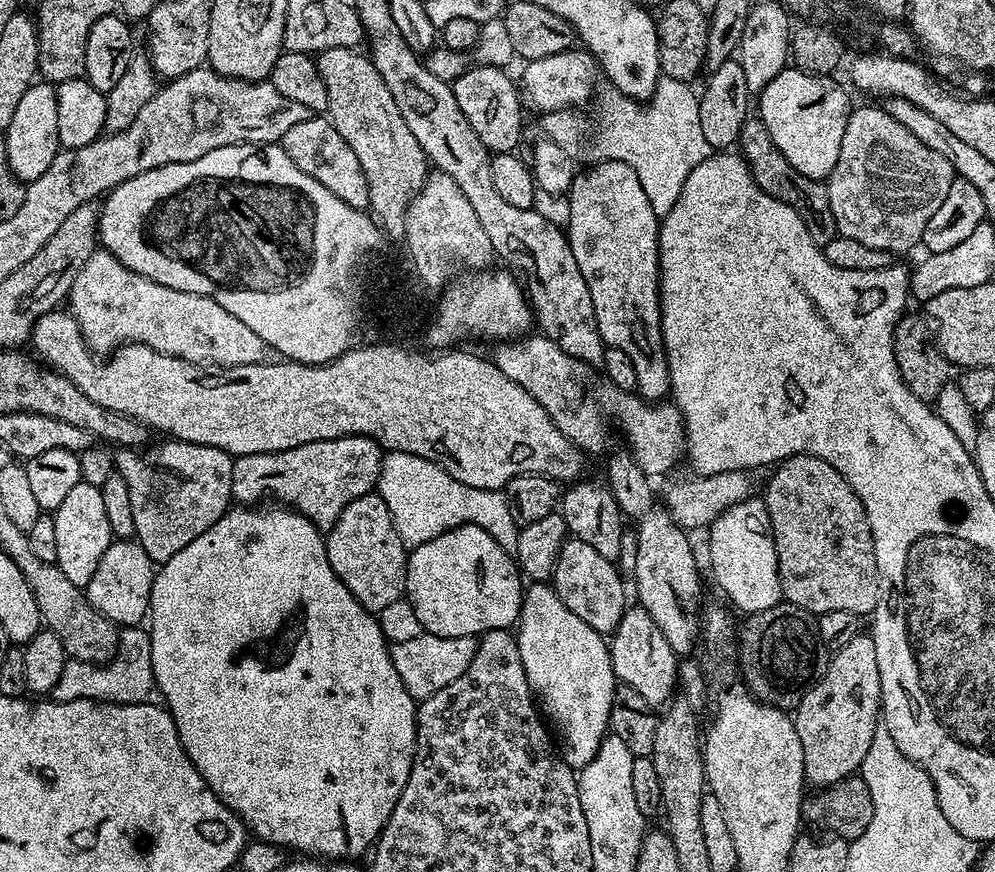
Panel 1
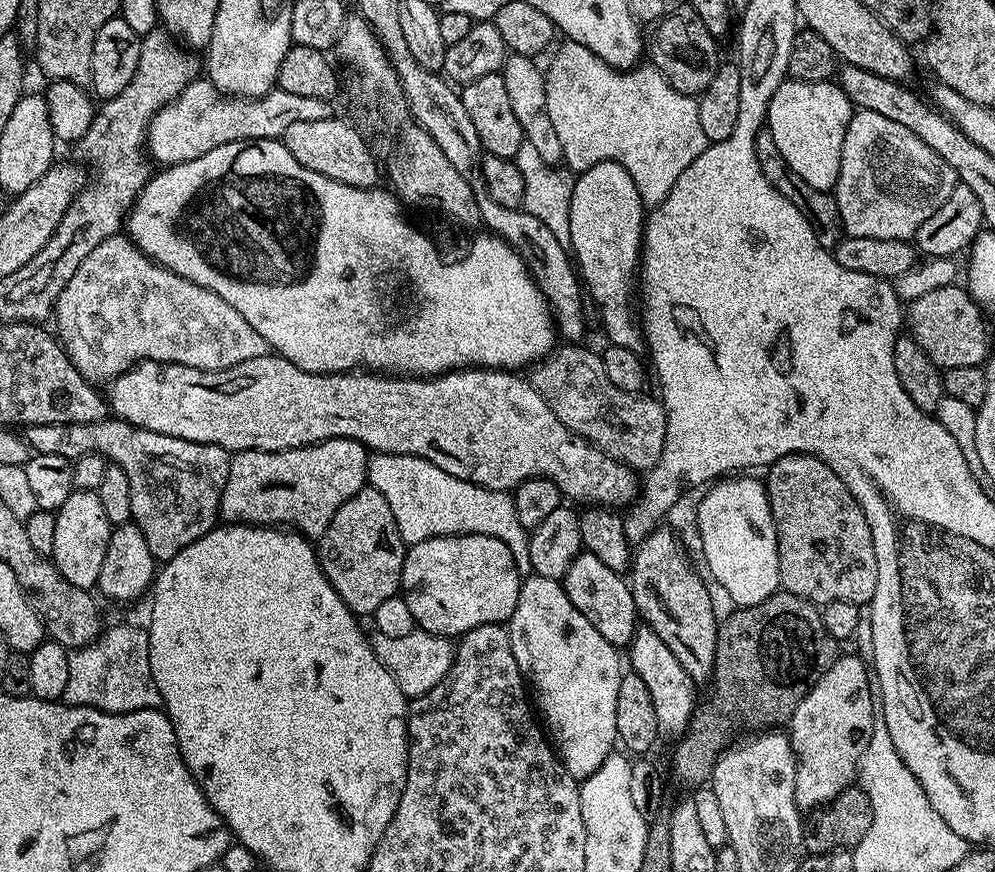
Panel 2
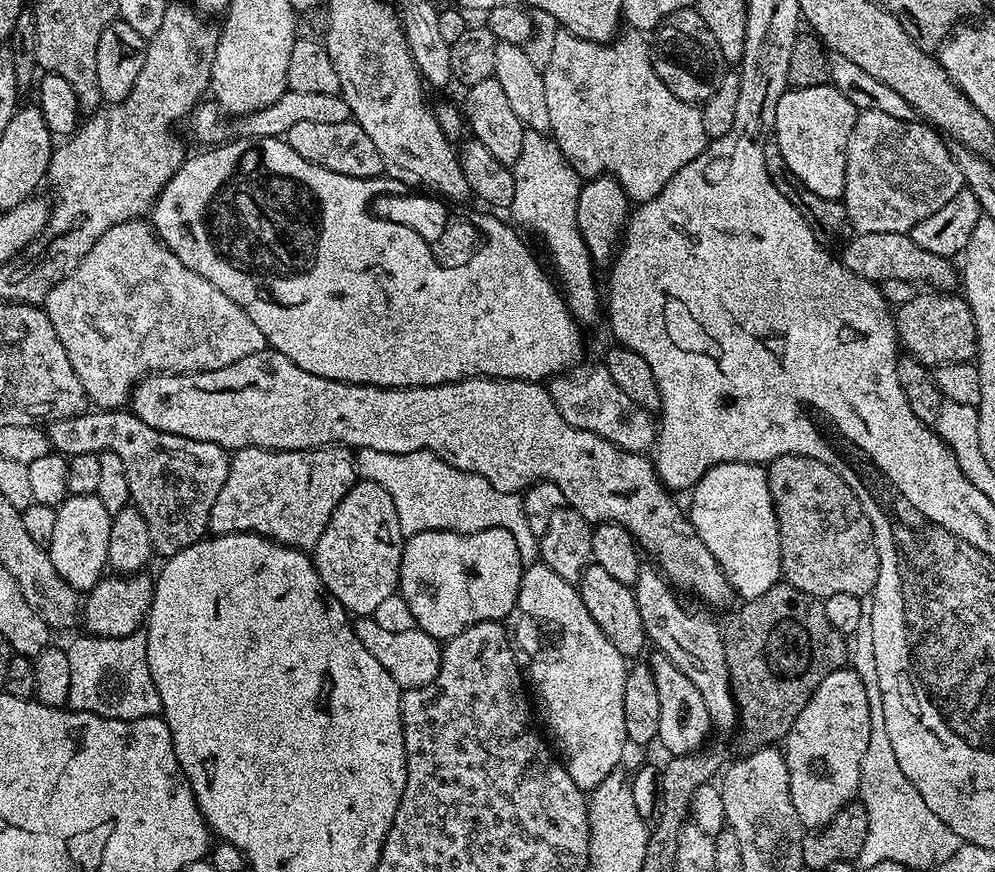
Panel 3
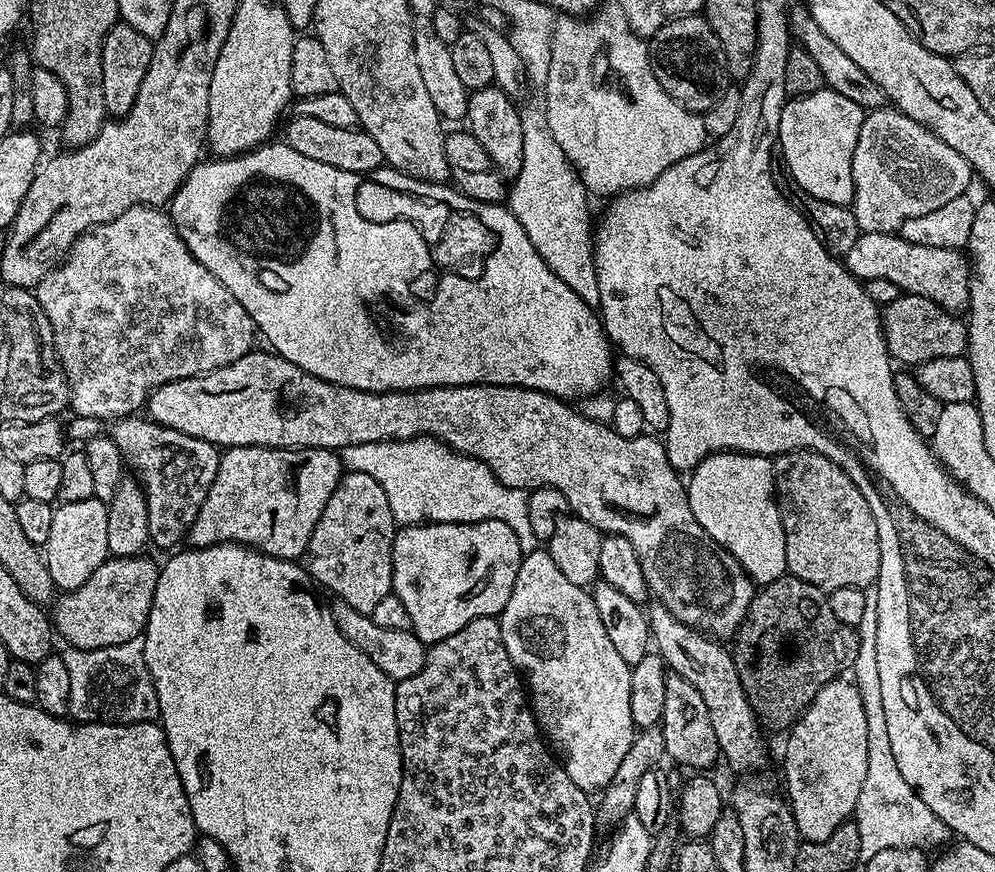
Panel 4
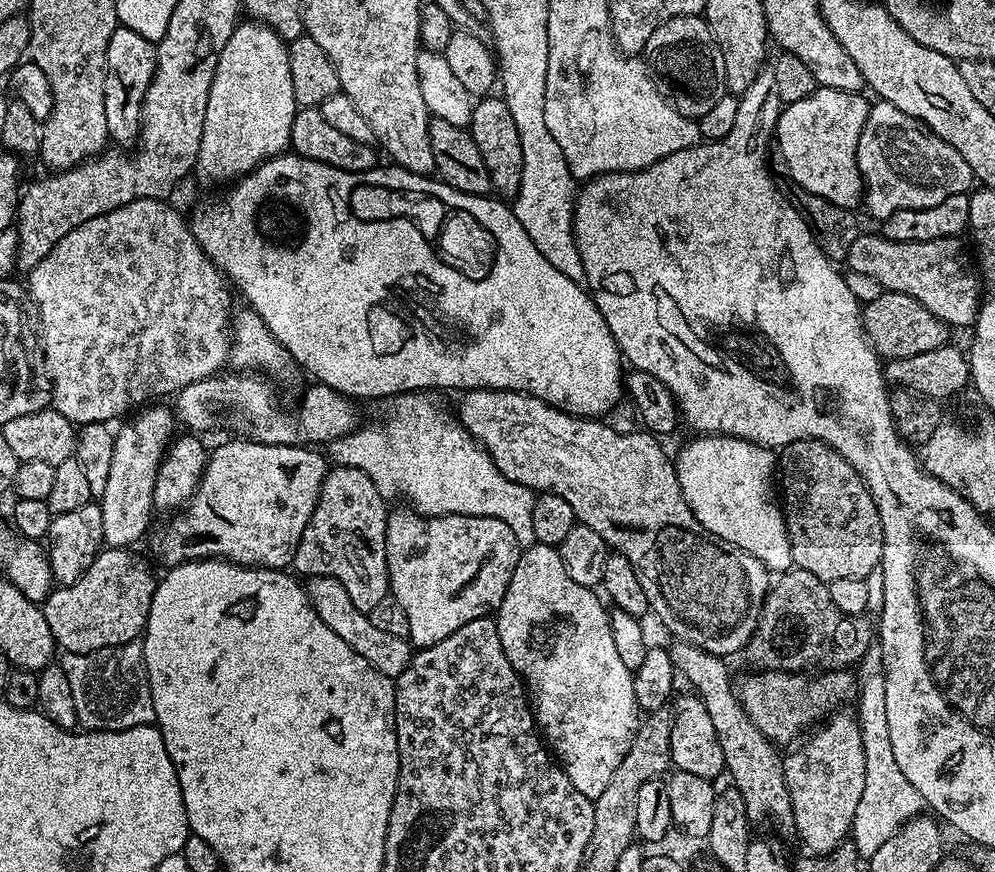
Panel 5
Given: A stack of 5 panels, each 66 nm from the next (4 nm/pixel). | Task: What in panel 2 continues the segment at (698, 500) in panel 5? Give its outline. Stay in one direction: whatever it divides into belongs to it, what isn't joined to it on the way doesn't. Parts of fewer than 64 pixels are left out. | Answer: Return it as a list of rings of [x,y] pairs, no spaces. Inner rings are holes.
[[[740,474],[713,483],[696,508],[696,528],[700,531],[700,548],[708,563],[707,575],[712,575],[733,600],[733,605],[741,608],[770,598],[780,588],[778,538],[768,494],[761,481],[759,484],[748,476],[751,475]]]

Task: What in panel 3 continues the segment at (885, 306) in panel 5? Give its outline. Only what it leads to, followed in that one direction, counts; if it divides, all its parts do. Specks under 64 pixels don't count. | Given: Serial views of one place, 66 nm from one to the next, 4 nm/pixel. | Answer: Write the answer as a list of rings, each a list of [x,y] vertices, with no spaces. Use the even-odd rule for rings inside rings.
[[[921,291],[910,302],[899,305],[894,312],[896,318],[896,335],[899,343],[904,344],[907,353],[917,356],[922,363],[929,366],[972,362],[977,359],[978,347],[976,323],[963,295],[951,296],[948,292]]]

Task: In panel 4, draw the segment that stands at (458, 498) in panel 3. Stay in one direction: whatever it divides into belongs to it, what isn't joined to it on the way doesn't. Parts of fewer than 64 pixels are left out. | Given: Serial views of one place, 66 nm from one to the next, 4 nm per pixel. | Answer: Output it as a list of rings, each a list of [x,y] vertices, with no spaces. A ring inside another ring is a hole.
[[[413,438],[401,442],[352,444],[343,449],[342,460],[351,471],[370,474],[370,478],[374,478],[374,482],[378,482],[378,486],[382,486],[382,490],[386,490],[386,496],[390,498],[390,510],[394,514],[397,525],[418,526],[423,522],[429,522],[442,526],[455,526],[497,520],[506,522],[506,526],[510,526],[510,530],[514,530],[520,543],[521,553],[537,551],[538,541],[530,526],[528,492],[522,488],[506,486],[501,480],[497,480],[496,475],[485,464],[453,452],[447,445],[435,439]]]

